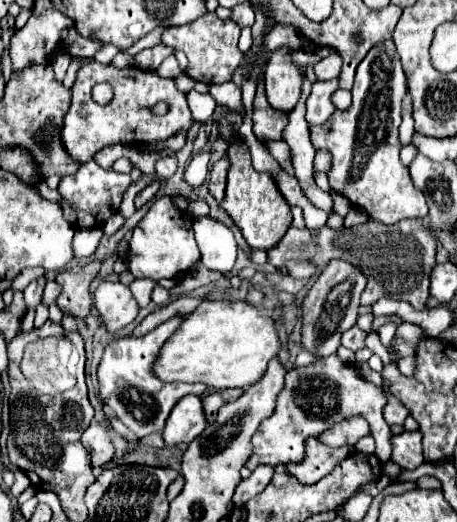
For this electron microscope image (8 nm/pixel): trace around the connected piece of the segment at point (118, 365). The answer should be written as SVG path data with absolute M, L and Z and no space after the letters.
M176 316L160 324L158 328L154 328L142 338L124 336L124 338L110 342L104 350L104 356L98 368L100 398L116 412L116 416L130 428L130 432L138 440L142 440L144 436L152 432L162 432L170 410L180 398L184 398L186 394L202 396L206 390L204 384L164 384L156 380L156 376L152 374L152 362L156 360L160 346L164 346L164 342L168 340L168 336L172 336L178 324L180 324L180 318Z

